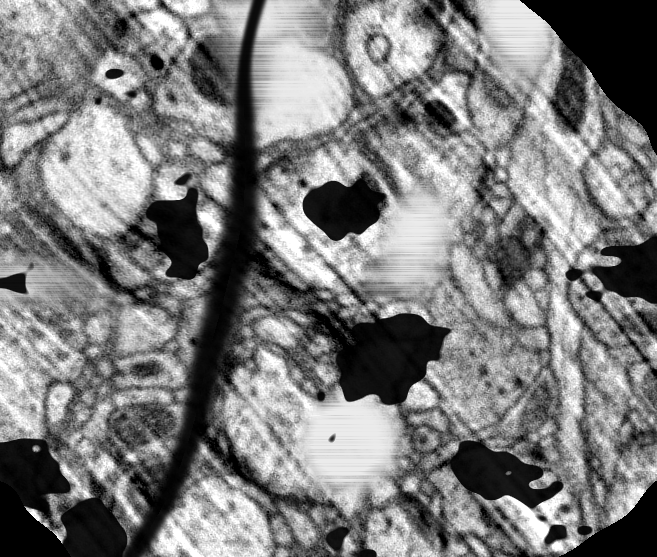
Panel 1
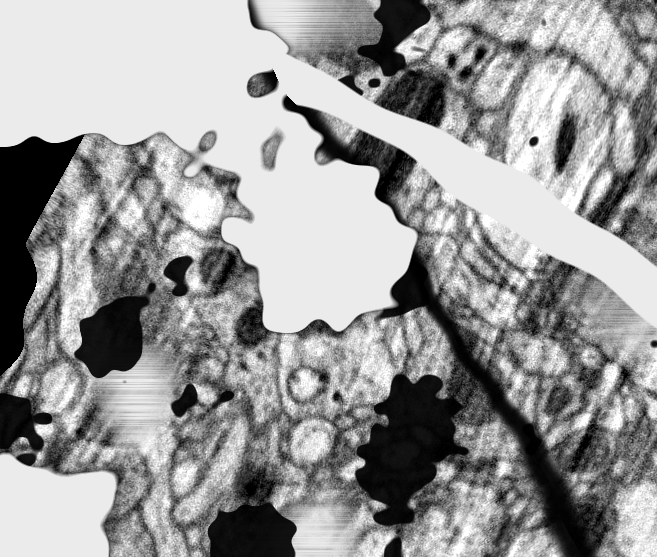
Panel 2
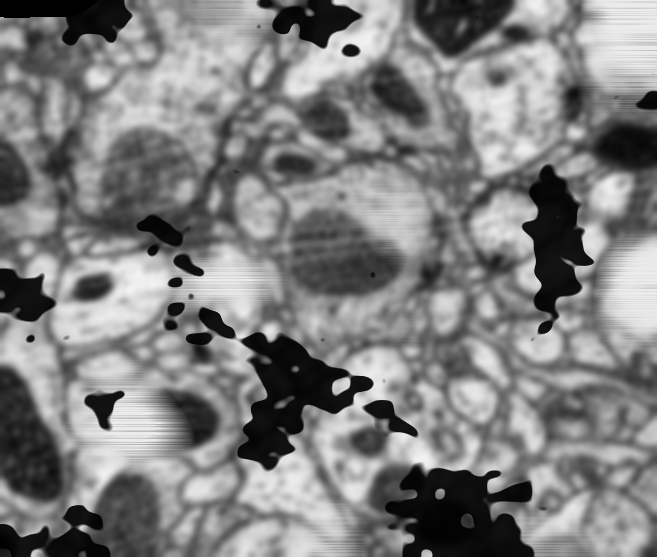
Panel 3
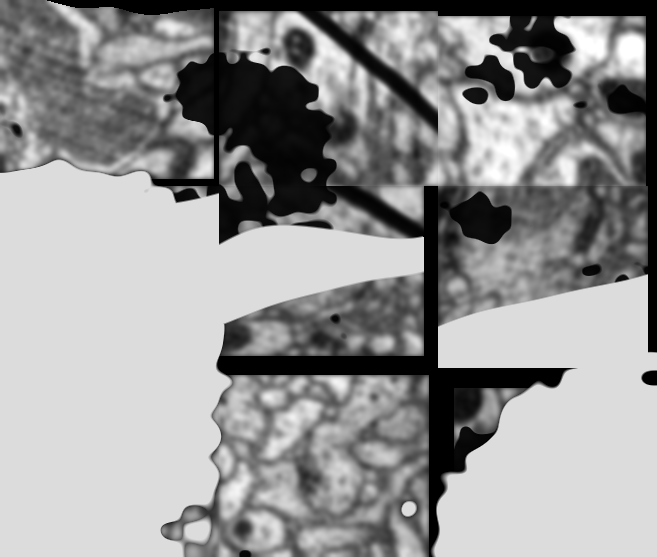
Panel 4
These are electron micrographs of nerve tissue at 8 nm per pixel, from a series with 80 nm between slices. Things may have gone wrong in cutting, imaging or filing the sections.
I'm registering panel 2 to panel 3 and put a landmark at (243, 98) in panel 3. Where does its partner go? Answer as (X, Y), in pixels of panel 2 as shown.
(643, 390)

